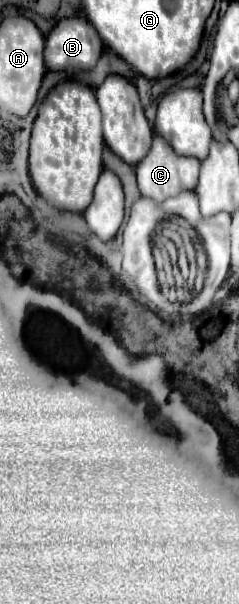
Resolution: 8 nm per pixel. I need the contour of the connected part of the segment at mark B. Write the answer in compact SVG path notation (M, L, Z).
M81 16L63 18L45 41L47 70L91 70L103 52L103 42L95 28Z

